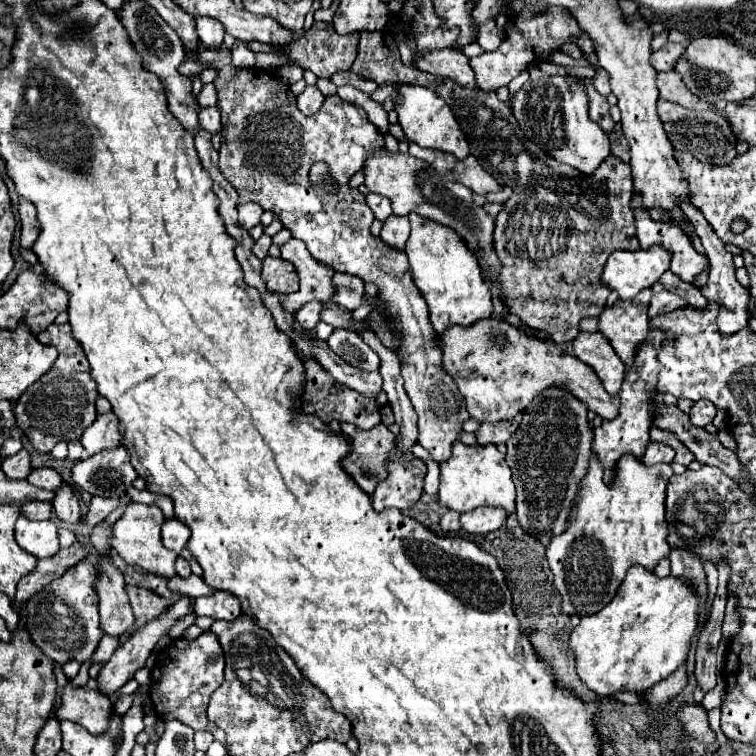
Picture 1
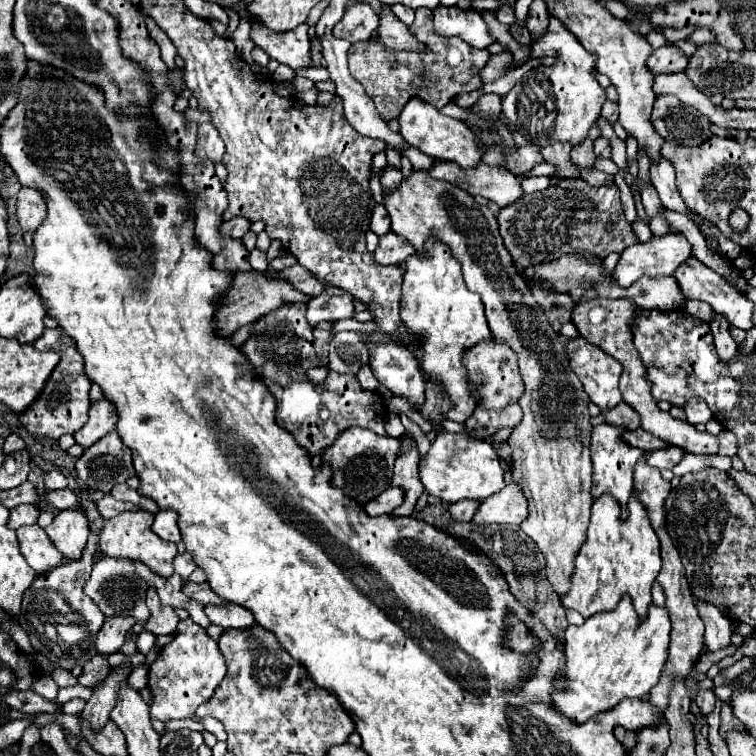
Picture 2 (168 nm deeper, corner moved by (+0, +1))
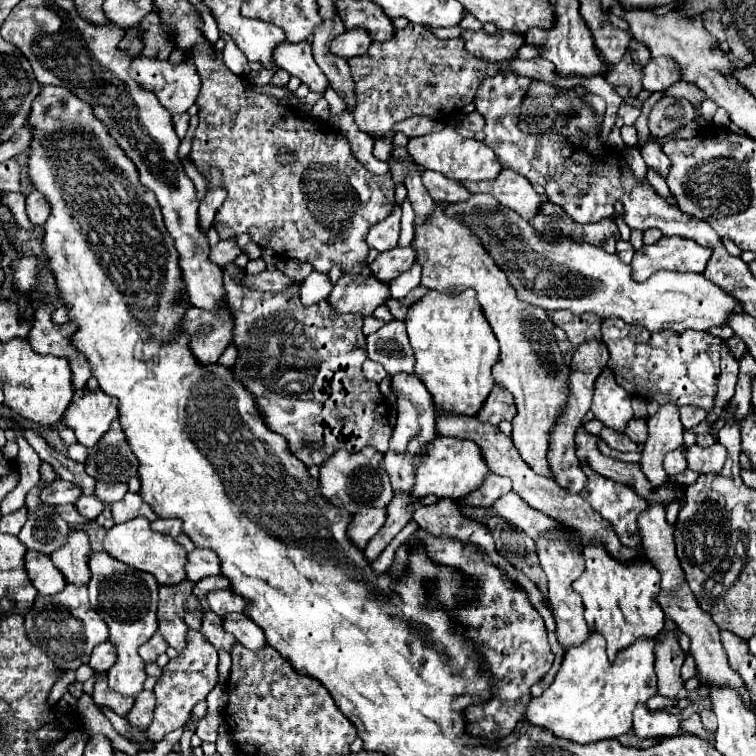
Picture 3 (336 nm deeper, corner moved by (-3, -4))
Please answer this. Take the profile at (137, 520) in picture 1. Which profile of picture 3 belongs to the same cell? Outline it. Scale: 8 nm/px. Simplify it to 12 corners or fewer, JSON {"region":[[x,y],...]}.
{"region":[[146,518],[112,526],[104,552],[164,586],[186,578],[184,548]]}

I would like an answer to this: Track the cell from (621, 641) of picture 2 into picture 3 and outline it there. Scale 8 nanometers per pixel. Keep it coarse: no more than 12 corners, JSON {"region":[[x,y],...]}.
{"region":[[570,646],[526,720],[588,744],[626,734],[658,694],[654,648]]}

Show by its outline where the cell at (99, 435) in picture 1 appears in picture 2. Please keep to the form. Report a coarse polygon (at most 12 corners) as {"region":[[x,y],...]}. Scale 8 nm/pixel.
{"region":[[107,399],[89,407],[89,421],[75,433],[87,449],[113,431],[117,411]]}

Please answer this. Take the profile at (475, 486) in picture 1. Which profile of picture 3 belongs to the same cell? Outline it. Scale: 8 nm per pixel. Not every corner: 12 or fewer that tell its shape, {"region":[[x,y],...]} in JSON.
{"region":[[438,436],[412,496],[460,500],[492,470],[476,442]]}

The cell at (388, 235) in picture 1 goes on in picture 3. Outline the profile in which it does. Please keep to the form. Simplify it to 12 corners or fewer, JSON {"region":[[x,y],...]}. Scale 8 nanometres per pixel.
{"region":[[396,246],[378,254],[372,272],[390,282],[414,264],[414,250]]}

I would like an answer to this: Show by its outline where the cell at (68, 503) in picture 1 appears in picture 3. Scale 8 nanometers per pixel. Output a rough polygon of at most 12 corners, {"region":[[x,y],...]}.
{"region":[[70,530],[50,558],[66,582],[88,584],[90,540]]}

